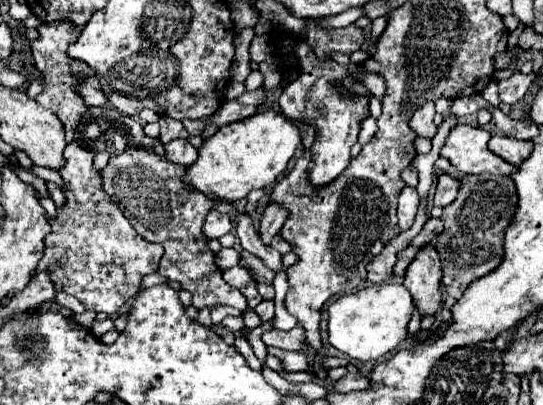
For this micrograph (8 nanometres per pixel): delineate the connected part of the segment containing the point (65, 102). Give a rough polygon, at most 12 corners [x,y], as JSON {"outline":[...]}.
{"outline":[[41,24],[31,44],[43,92],[35,102],[73,140],[83,112],[75,76],[93,76],[67,56],[79,28]]}

